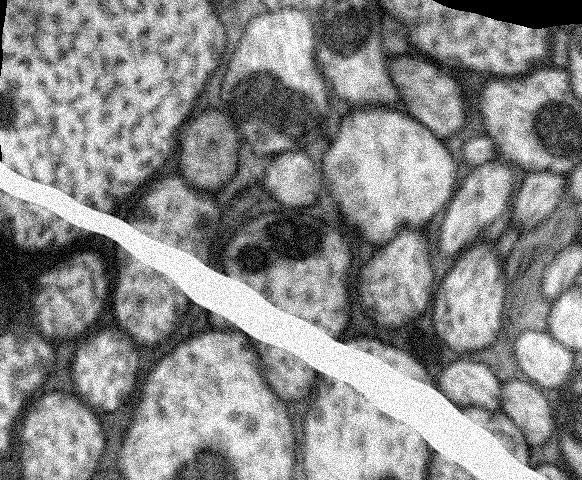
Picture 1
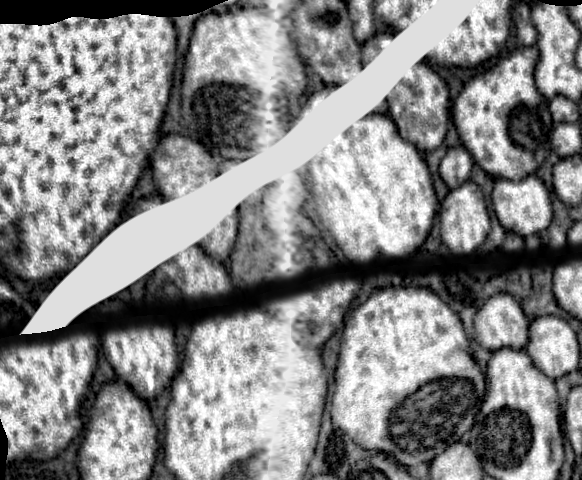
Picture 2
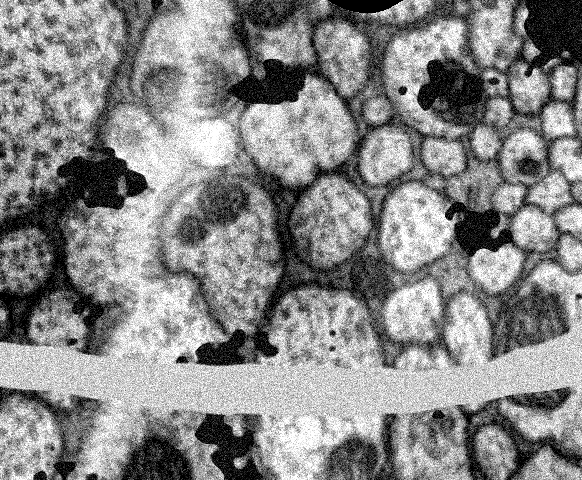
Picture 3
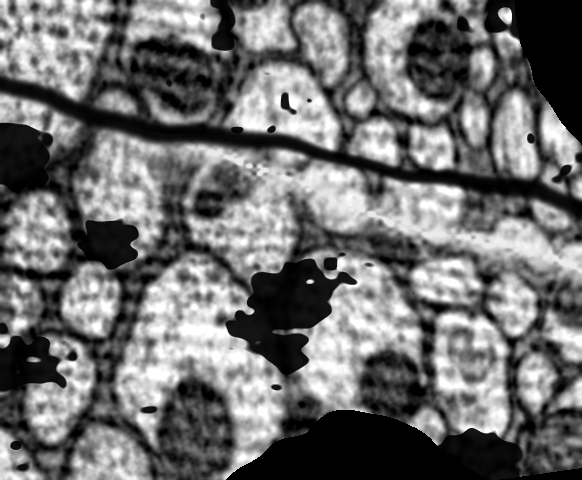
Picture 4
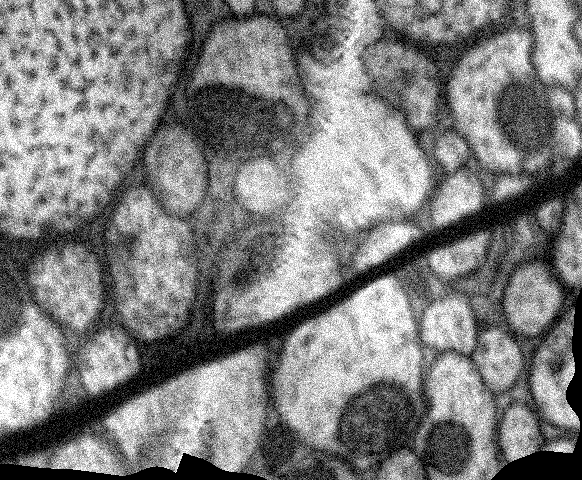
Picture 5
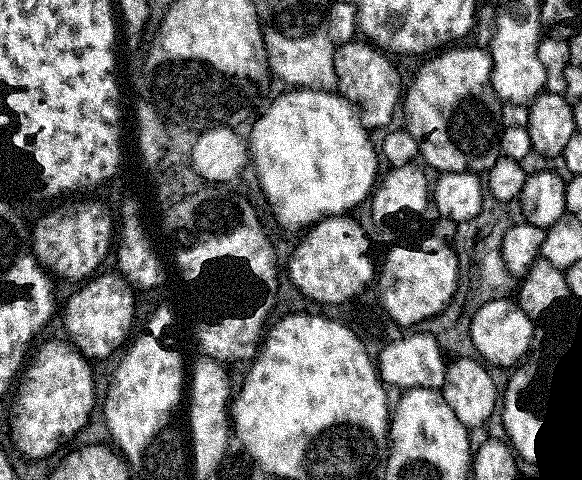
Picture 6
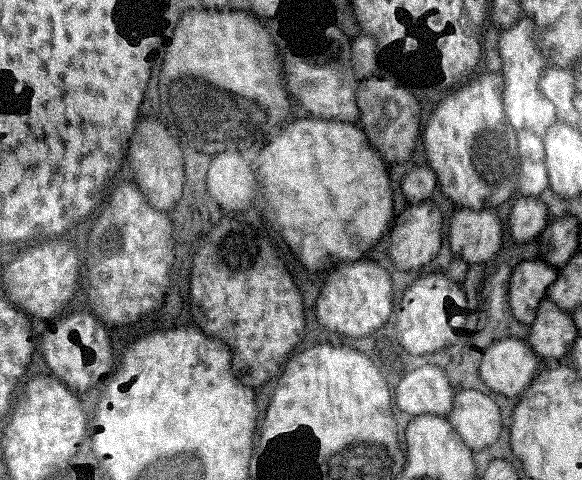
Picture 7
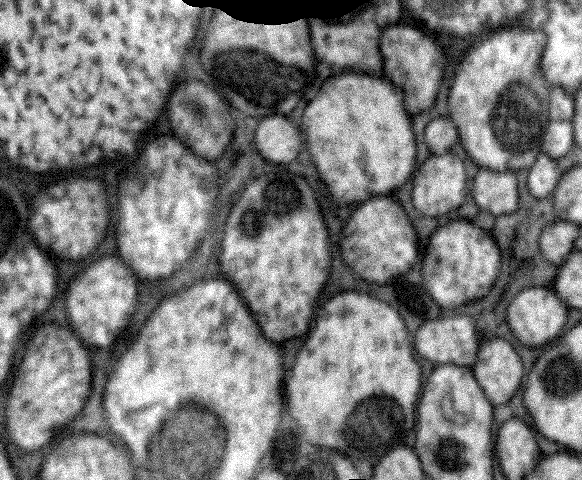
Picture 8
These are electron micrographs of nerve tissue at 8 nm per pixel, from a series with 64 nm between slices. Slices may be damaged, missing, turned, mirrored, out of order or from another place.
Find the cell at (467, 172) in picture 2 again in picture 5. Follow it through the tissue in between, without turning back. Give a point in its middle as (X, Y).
(451, 151)

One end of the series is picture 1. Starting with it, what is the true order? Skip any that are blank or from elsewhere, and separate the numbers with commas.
1, 3, 4, 8, 6, 5, 7, 2

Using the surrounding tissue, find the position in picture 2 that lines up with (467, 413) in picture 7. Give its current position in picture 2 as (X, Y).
(541, 341)

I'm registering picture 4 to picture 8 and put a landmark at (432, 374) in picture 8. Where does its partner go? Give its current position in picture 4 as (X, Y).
(441, 320)

